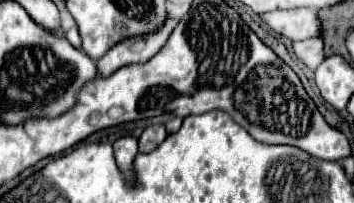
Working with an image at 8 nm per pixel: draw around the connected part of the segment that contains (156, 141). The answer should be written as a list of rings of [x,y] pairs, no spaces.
[[[162,124],[148,126],[142,132],[142,136],[140,136],[140,152],[152,152],[152,150],[156,150],[164,142],[166,136],[168,136],[168,132],[166,132],[166,128]]]

